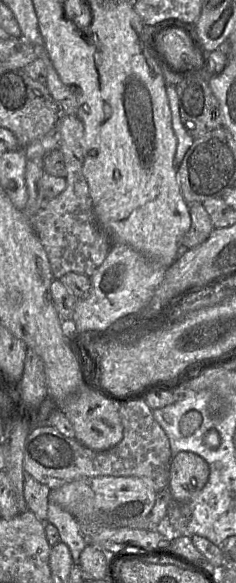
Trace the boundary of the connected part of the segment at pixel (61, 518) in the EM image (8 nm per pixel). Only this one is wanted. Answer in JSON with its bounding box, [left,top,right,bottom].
[48,499,87,564]

